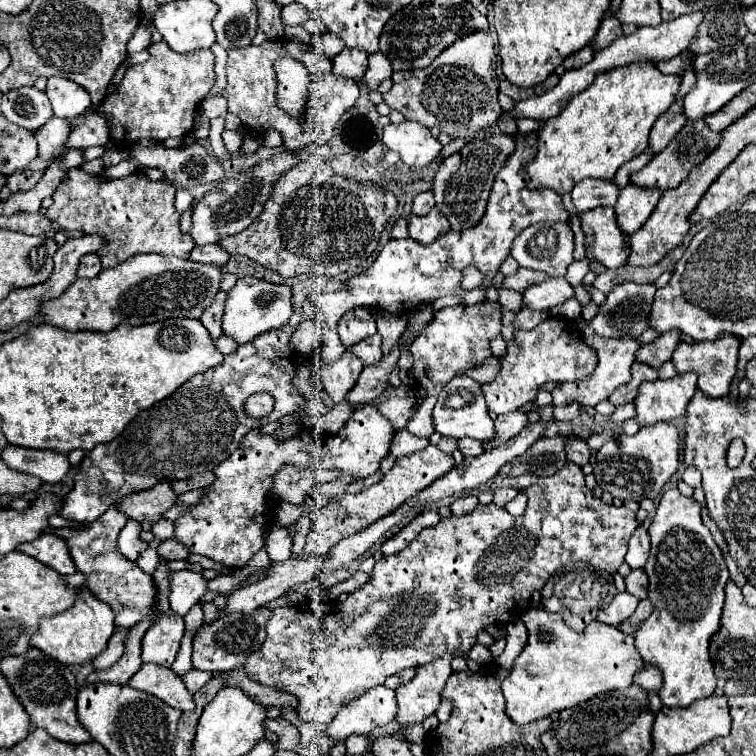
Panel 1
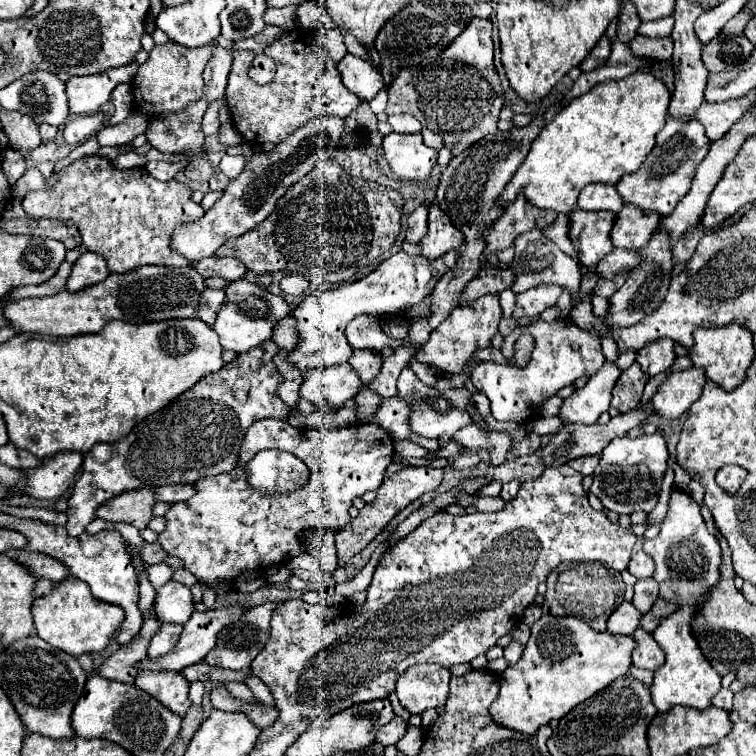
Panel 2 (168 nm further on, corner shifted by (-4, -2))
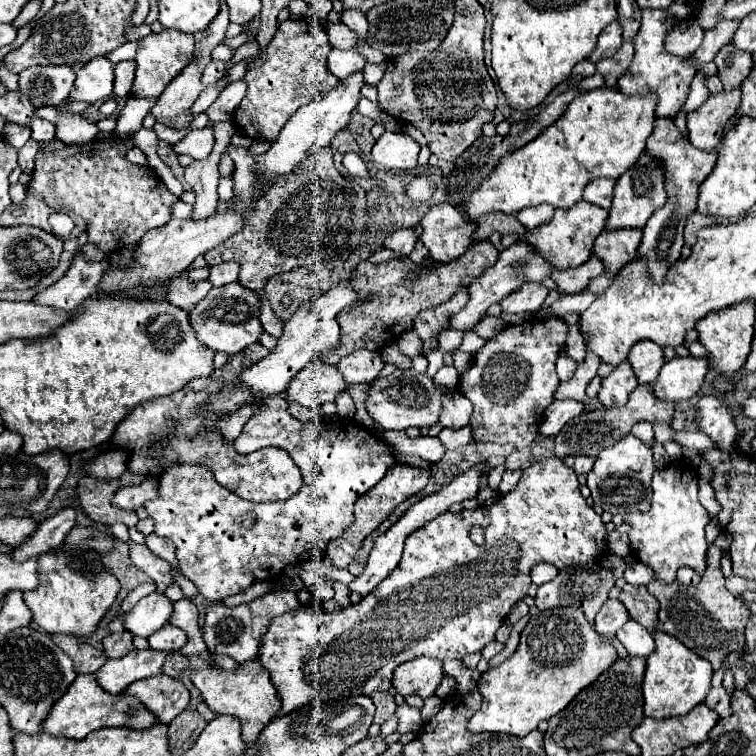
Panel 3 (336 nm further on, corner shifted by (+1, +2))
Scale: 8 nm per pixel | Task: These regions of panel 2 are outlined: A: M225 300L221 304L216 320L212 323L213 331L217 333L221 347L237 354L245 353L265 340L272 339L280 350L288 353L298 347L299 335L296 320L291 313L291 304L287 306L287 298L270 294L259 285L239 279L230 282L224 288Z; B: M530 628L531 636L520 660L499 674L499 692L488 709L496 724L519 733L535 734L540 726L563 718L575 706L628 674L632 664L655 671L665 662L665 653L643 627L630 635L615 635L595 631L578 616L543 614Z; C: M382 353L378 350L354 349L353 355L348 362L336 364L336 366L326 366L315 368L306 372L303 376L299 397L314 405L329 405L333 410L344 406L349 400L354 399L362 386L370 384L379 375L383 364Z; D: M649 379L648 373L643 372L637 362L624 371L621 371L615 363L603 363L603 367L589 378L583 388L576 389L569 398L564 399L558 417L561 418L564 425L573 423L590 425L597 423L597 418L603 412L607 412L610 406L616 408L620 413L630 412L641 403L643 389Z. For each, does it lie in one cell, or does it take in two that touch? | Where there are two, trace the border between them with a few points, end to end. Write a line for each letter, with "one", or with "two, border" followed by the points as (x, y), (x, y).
A: two, border (290, 313), (285, 315), (273, 327), (271, 332), (272, 338)
B: two, border (629, 635), (635, 642), (631, 653), (632, 663)
C: two, border (349, 361), (348, 363), (364, 384)
D: two, border (622, 371), (611, 390), (610, 405)

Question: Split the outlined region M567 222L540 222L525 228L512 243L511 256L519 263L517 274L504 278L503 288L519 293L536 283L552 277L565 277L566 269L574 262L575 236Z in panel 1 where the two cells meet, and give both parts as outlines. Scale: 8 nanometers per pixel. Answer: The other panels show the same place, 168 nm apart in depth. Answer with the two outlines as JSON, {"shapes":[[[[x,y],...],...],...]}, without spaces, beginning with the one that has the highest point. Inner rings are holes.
{"shapes":[[[[540,222],[525,228],[512,243],[511,256],[519,267],[540,270],[552,277],[565,277],[566,269],[574,262],[575,236],[567,222]]],[[[519,267],[517,274],[504,278],[503,288],[508,288],[519,293],[523,293],[524,290],[530,288],[536,283],[541,283],[545,280],[549,280],[552,276],[547,273],[543,273],[540,270],[531,270],[529,268]]]]}

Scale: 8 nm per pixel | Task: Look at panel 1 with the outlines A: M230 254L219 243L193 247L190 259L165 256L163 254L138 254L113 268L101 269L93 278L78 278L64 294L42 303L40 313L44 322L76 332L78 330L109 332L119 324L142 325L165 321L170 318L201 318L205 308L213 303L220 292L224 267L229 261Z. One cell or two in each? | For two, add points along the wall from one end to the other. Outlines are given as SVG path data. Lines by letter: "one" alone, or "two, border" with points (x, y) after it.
A: two, border (190, 259), (207, 264), (215, 264), (223, 269)

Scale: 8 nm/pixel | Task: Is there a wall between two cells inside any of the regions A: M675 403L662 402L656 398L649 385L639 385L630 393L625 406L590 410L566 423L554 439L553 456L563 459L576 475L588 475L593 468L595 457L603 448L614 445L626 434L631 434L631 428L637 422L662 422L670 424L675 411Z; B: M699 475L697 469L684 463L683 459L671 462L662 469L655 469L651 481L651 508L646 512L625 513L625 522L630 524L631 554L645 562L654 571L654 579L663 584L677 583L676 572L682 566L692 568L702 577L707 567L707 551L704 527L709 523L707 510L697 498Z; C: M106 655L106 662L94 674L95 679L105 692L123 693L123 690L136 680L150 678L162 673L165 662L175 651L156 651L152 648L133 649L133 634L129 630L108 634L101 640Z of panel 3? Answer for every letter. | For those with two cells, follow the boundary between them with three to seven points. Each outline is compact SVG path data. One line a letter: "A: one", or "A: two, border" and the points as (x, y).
A: two, border (594, 457), (589, 455), (568, 455), (563, 459)
B: one
C: two, border (133, 649), (120, 657), (106, 659)

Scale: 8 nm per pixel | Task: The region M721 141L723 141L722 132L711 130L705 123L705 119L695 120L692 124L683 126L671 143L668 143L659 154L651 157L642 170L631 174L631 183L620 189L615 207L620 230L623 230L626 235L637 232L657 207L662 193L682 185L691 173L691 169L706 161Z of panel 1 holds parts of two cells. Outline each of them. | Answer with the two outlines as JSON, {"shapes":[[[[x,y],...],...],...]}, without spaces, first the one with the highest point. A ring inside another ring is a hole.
{"shapes":[[[[705,119],[695,120],[692,124],[683,126],[671,143],[668,143],[659,154],[651,157],[642,170],[631,174],[631,183],[644,188],[658,188],[662,193],[677,188],[686,181],[691,169],[695,169],[695,166],[699,166],[701,162],[706,161],[707,157],[710,157],[711,152],[718,148],[721,141],[723,141],[722,132],[711,130],[705,123]]],[[[632,183],[620,189],[615,207],[620,230],[626,235],[637,232],[657,207],[661,195],[661,189],[644,188]]]]}

